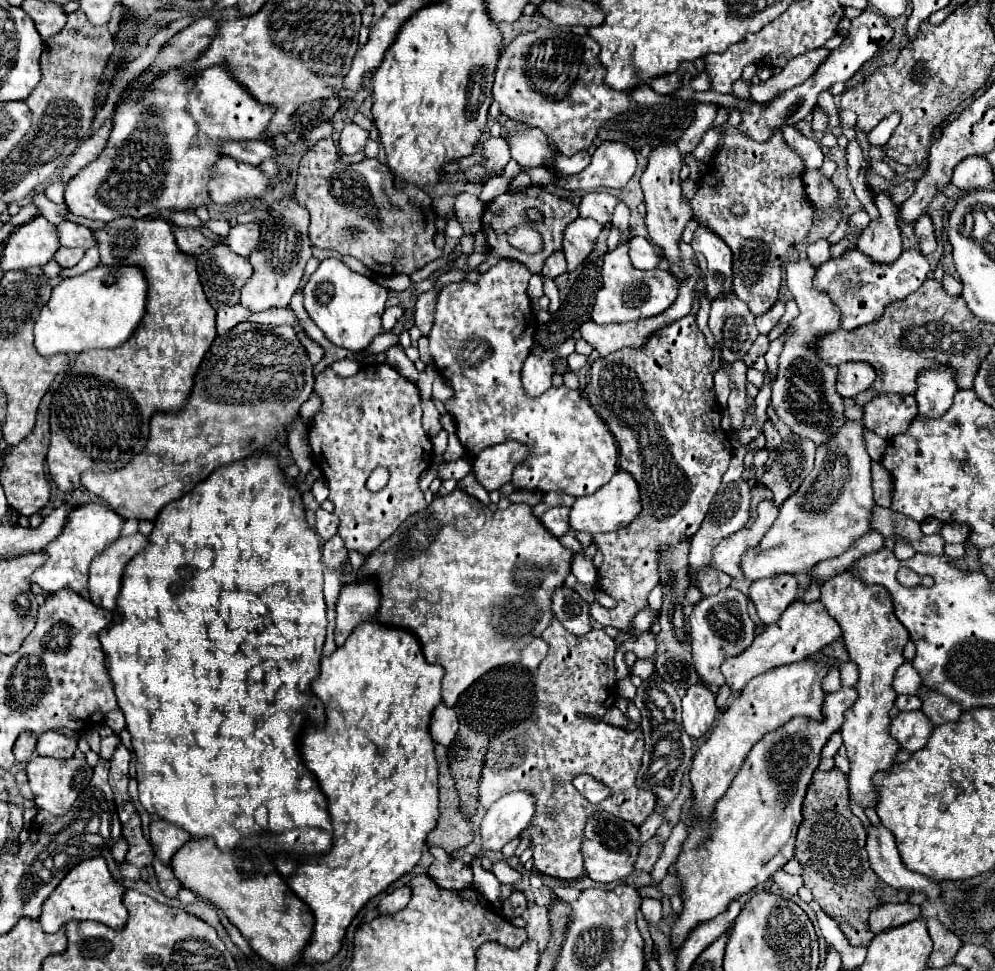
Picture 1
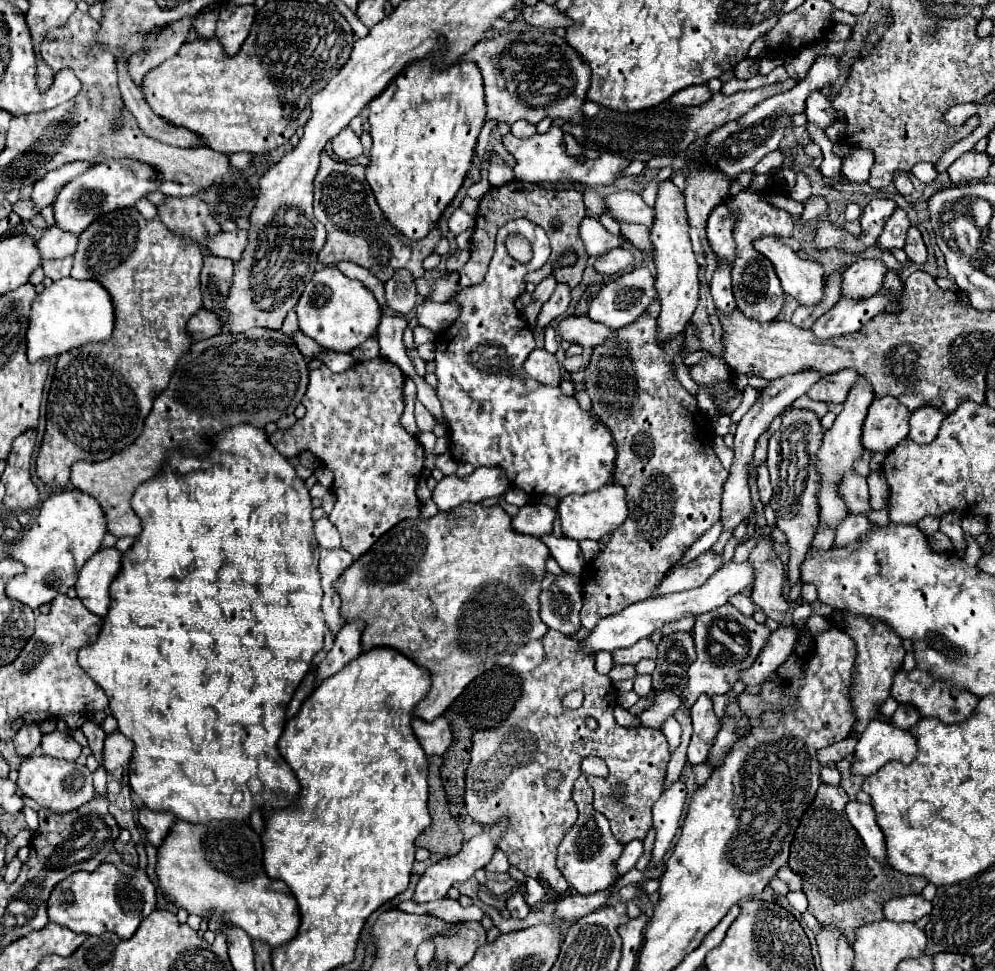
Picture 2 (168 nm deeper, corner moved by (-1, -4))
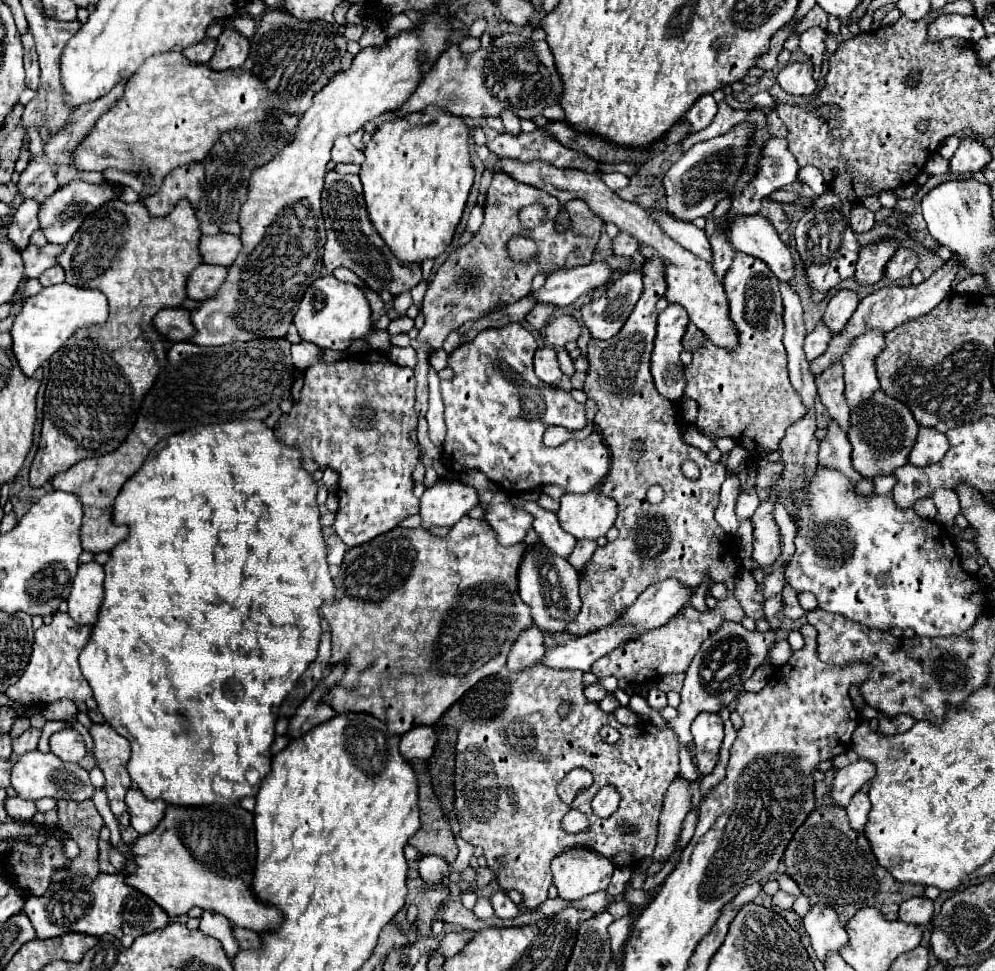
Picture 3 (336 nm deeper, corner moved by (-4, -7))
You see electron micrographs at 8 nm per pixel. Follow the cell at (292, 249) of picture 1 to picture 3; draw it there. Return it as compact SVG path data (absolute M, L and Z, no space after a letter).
M446 6L436 12L424 14L424 24L414 28L414 32L400 32L398 36L386 40L382 48L364 48L352 60L350 68L338 76L334 76L320 92L314 94L312 106L300 116L296 134L290 138L290 144L274 154L270 162L258 166L248 184L248 200L240 208L238 224L240 224L240 240L242 250L234 264L228 268L228 276L220 286L216 296L200 302L194 310L190 310L190 320L194 324L194 334L190 338L196 346L220 346L228 342L248 342L254 338L284 338L288 326L292 324L294 314L298 312L298 304L306 292L306 288L320 276L322 270L322 252L326 244L326 230L320 212L320 192L324 186L326 164L330 162L330 150L338 136L350 136L360 130L366 122L382 116L384 112L398 110L404 100L416 90L422 72L422 64L418 62L418 54L426 54L426 60L436 60L444 48L448 46L450 18L446 16Z

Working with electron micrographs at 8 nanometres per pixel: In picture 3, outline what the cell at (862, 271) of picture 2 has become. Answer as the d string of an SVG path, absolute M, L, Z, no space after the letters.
M838 290L830 302L828 302L828 308L824 312L824 324L828 326L828 330L832 334L840 334L846 326L846 322L850 320L852 312L856 310L858 306L858 296L856 292L850 292L850 290Z

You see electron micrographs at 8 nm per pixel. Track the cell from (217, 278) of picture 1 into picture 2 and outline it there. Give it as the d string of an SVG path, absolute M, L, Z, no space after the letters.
M205 255L201 285L203 285L203 305L209 311L223 311L233 283L233 261L223 257Z

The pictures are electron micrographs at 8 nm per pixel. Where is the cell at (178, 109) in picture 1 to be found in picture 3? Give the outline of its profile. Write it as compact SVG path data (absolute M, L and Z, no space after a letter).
M70 182L70 184L66 184L64 188L58 188L50 198L46 198L42 204L44 204L44 208L40 208L40 230L44 232L44 236L46 236L46 240L48 242L52 242L52 244L68 244L68 240L74 236L74 232L80 228L80 222L92 212L92 210L96 210L96 208L100 208L102 204L106 204L108 200L112 200L112 198L116 198L116 194L114 194L114 190L110 188L110 186L96 186L96 184L88 184L88 182Z

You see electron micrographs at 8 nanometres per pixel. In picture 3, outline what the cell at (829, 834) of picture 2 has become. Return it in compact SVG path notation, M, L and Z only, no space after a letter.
M822 806L806 818L806 822L794 832L794 838L790 840L790 844L784 852L784 864L786 864L786 874L810 898L810 904L820 904L820 906L834 908L842 924L846 924L864 906L878 908L888 920L898 918L898 908L904 900L924 894L924 886L920 886L920 884L902 884L888 870L884 870L878 864L876 856L870 850L870 844L868 844L866 836L850 828L846 810L838 808L838 806Z

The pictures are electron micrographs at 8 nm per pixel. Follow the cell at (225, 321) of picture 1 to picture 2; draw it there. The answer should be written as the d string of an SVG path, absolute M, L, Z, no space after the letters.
M207 309L197 311L197 313L191 317L189 325L187 325L187 331L191 333L193 341L209 339L209 337L221 333L221 329L223 329L221 317L219 317L217 313L213 313L213 311L207 311Z

